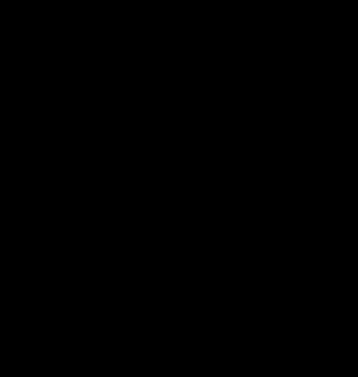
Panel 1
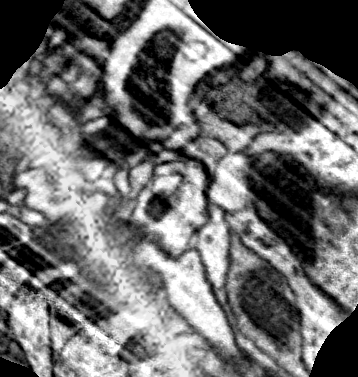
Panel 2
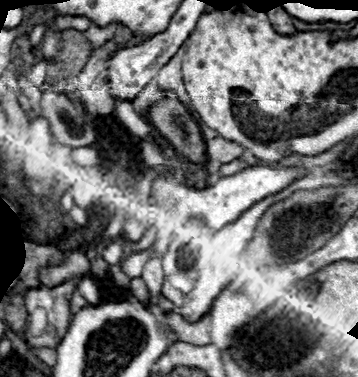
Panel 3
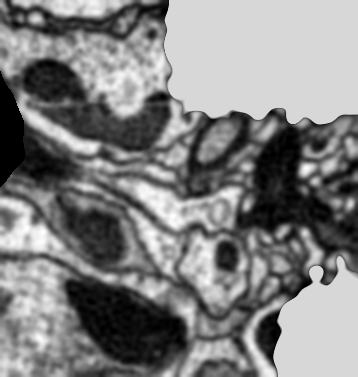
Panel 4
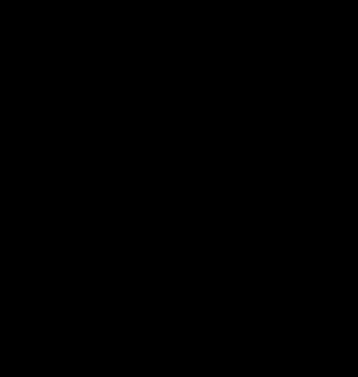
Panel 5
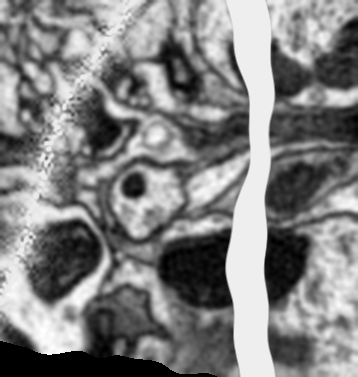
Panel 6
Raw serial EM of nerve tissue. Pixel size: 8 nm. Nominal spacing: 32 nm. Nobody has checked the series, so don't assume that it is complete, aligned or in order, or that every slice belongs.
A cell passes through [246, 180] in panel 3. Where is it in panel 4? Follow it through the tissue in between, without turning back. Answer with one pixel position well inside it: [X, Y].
[178, 214]

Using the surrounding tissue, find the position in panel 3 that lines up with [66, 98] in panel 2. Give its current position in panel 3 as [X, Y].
[47, 296]

